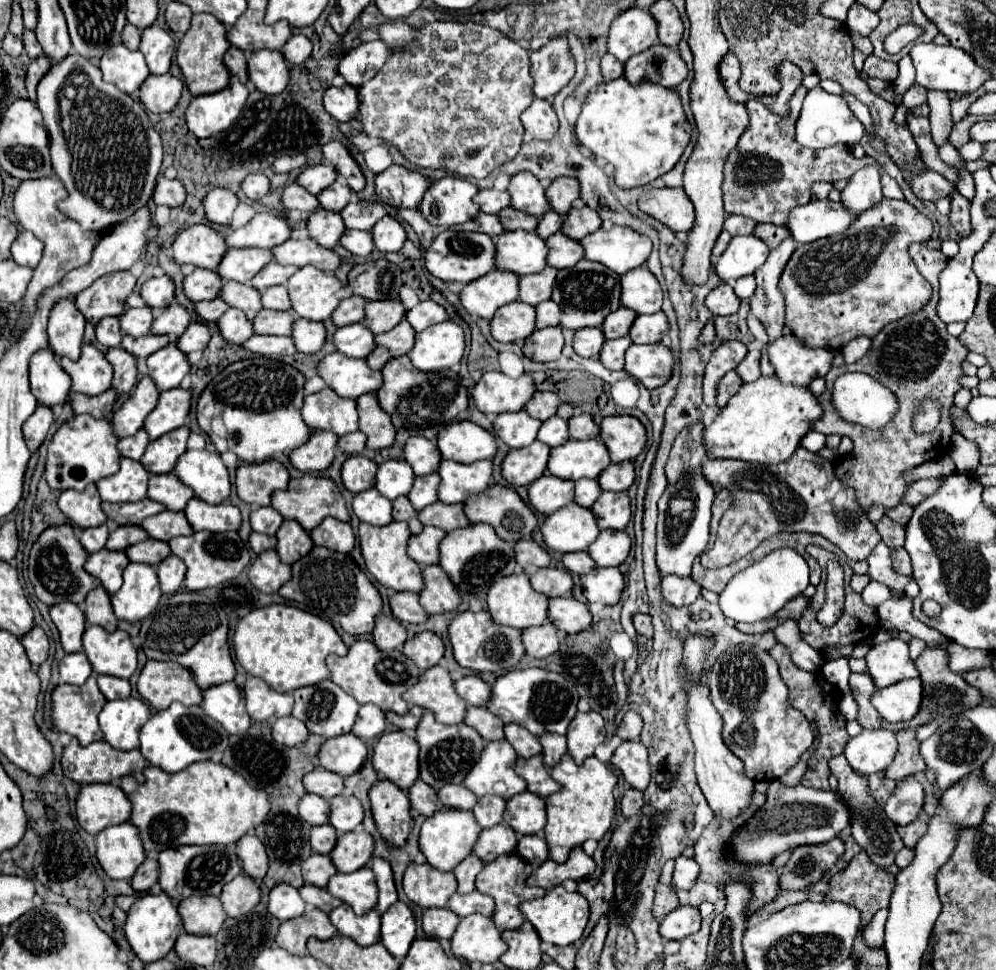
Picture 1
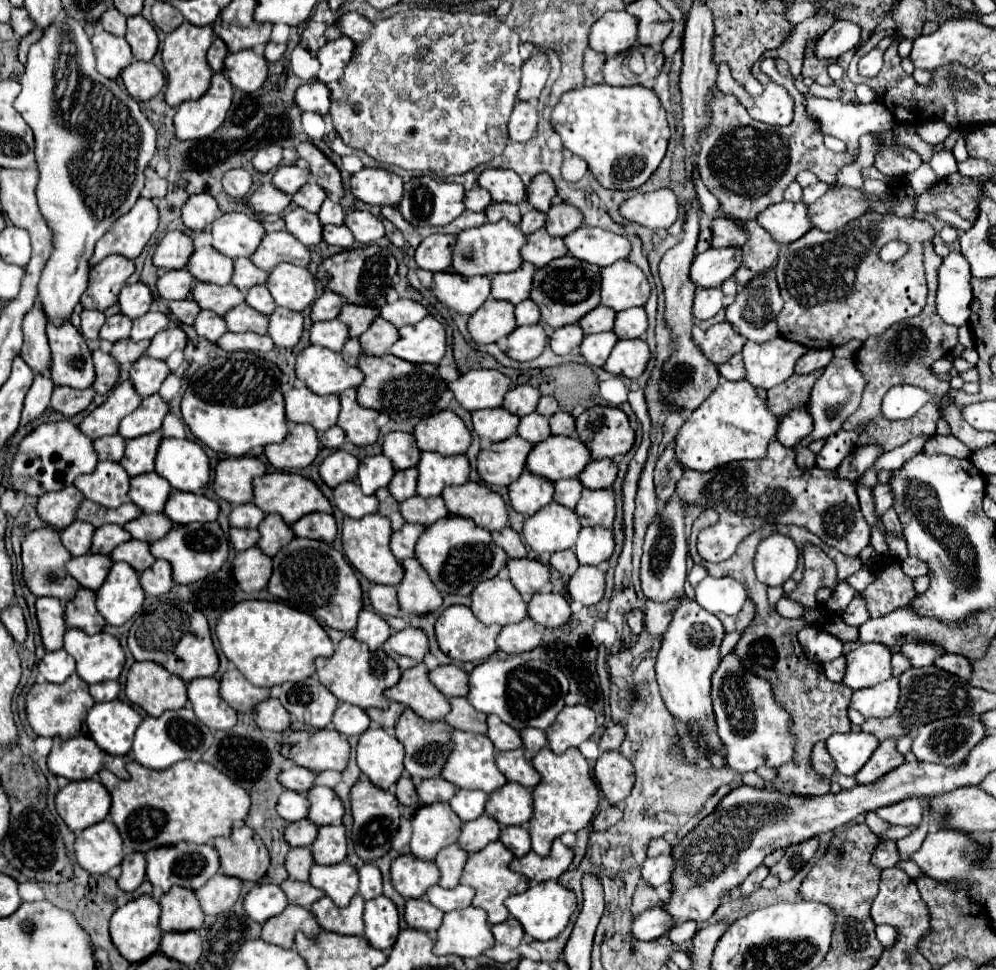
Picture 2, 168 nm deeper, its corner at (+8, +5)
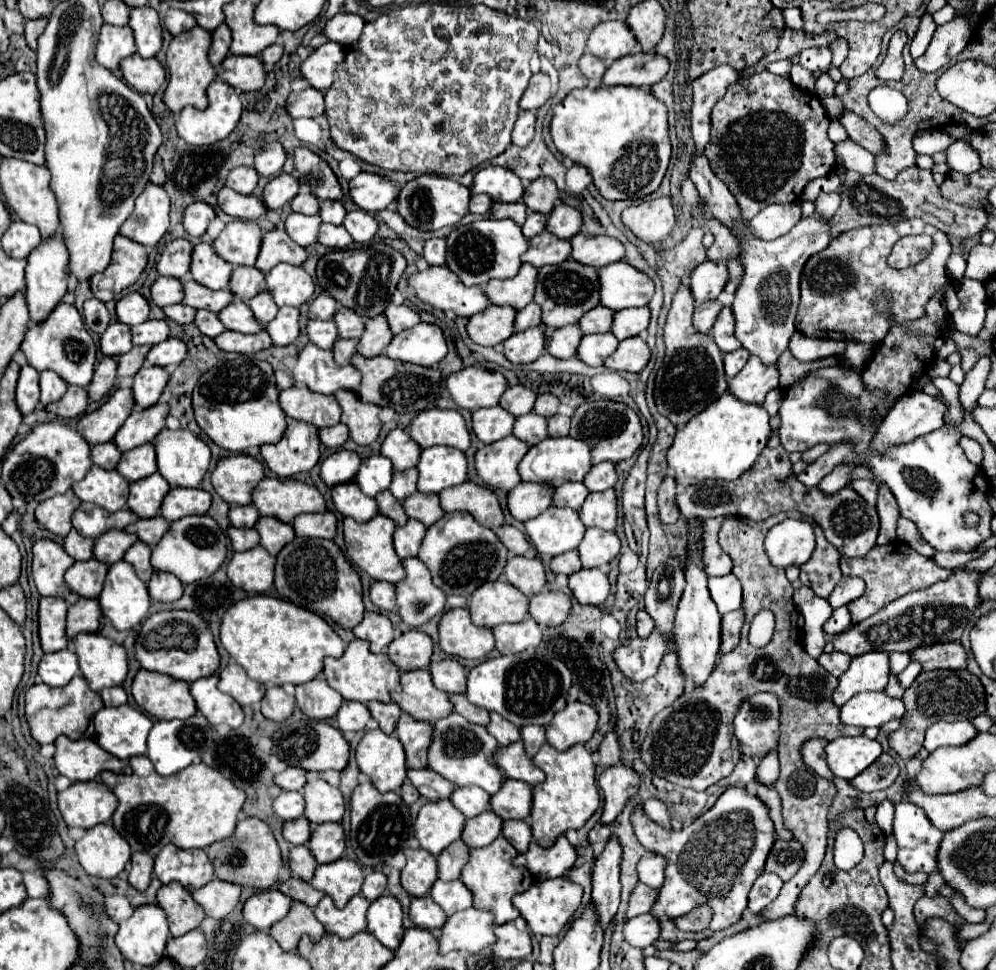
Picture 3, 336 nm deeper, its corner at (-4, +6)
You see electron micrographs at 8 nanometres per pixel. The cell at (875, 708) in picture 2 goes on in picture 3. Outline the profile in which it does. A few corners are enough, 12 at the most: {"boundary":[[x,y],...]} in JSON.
{"boundary":[[857,693],[841,707],[845,725],[879,727],[905,713],[901,699]]}

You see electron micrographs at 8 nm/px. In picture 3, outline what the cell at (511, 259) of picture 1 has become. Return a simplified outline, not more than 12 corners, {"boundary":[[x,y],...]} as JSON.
{"boundary":[[479,219],[447,237],[465,285],[519,273],[529,239],[511,219]]}

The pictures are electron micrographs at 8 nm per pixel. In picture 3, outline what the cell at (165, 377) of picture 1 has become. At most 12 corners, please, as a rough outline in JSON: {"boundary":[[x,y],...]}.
{"boundary":[[145,363],[135,375],[133,397],[139,407],[159,401],[169,373]]}

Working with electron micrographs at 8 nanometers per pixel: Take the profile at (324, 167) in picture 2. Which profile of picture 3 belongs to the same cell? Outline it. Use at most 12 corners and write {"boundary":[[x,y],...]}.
{"boundary":[[307,147],[295,149],[295,171],[319,199],[341,199],[333,169]]}

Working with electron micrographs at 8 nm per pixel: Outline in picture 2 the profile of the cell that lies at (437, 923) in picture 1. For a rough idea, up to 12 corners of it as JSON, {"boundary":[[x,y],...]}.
{"boundary":[[407,900],[405,922],[437,930],[443,912],[431,902]]}

